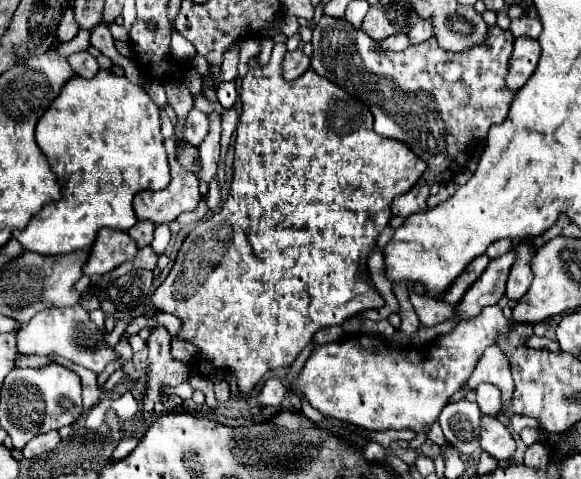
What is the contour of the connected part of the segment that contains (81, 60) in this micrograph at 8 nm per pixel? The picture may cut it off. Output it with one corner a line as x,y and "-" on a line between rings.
89,51
73,53
73,55
69,57
69,63
71,63
73,71
75,71
77,75
85,77
85,79
95,77
95,75
97,75
97,71
99,71
99,63
97,63
97,59
95,59

